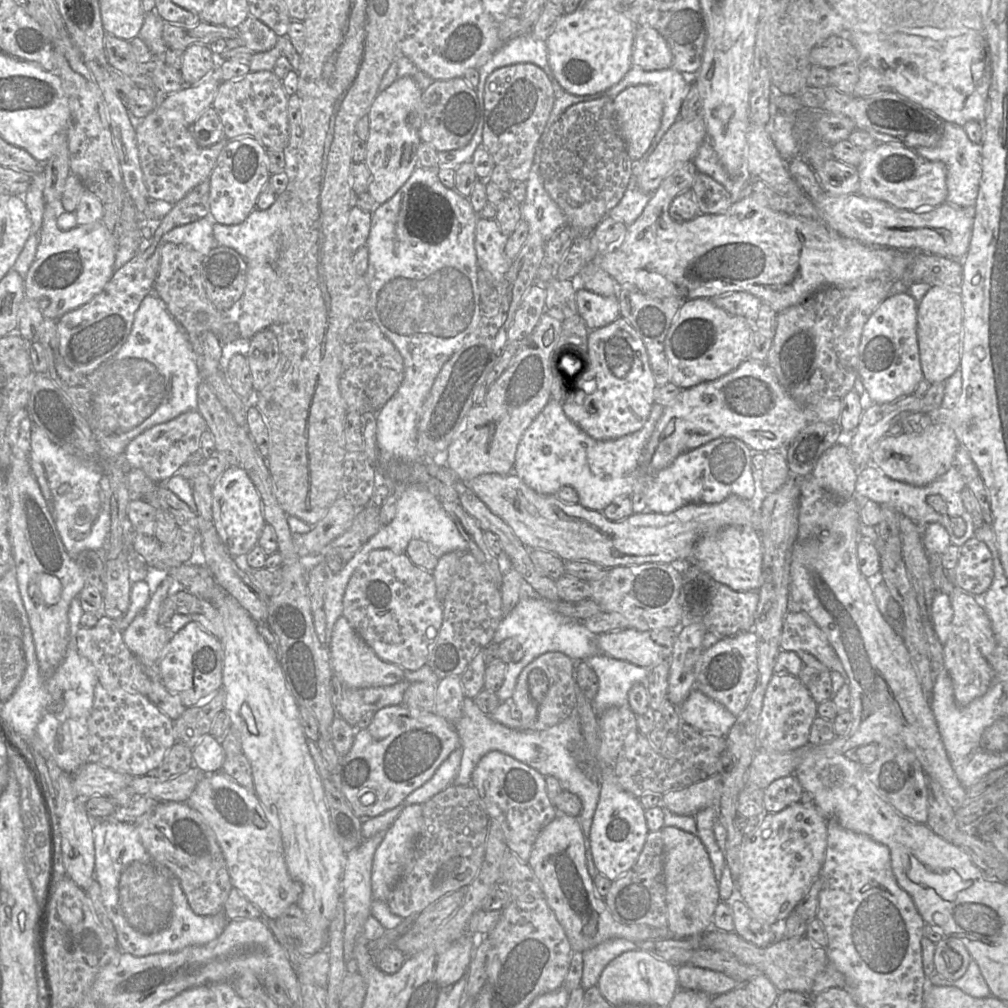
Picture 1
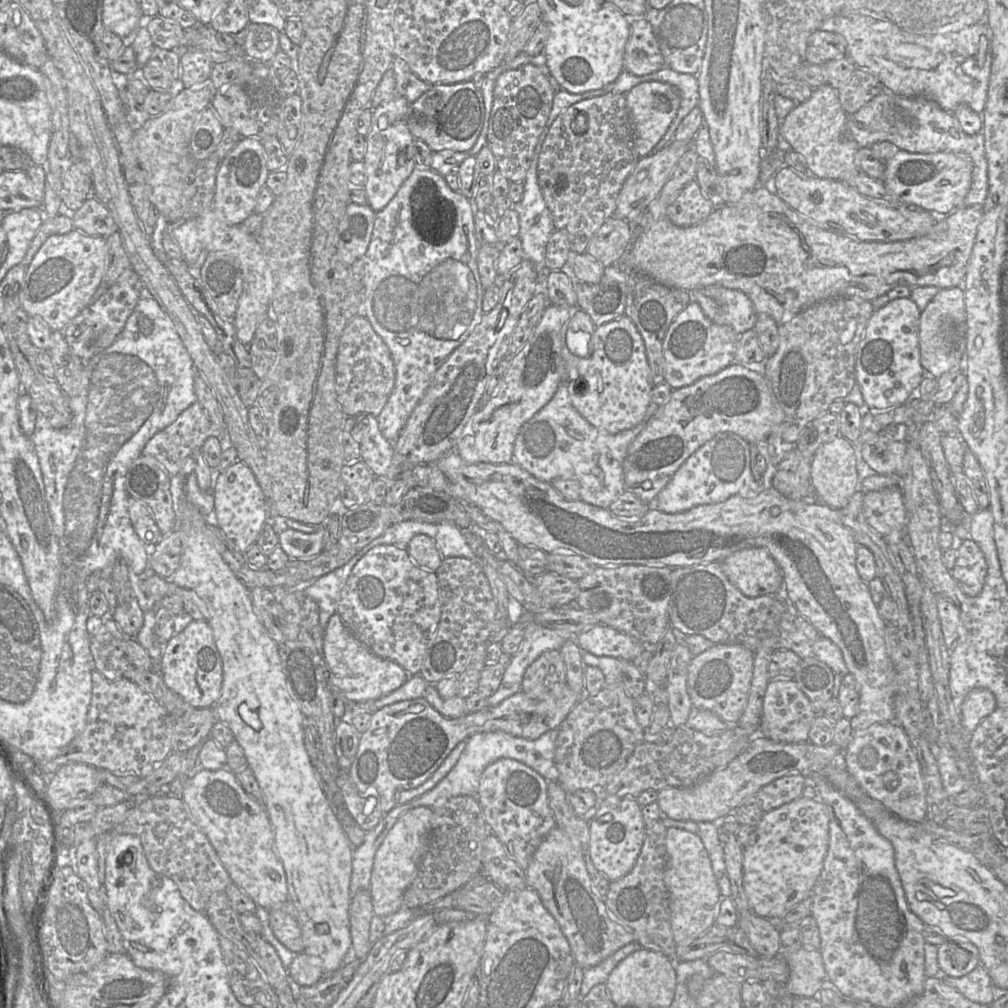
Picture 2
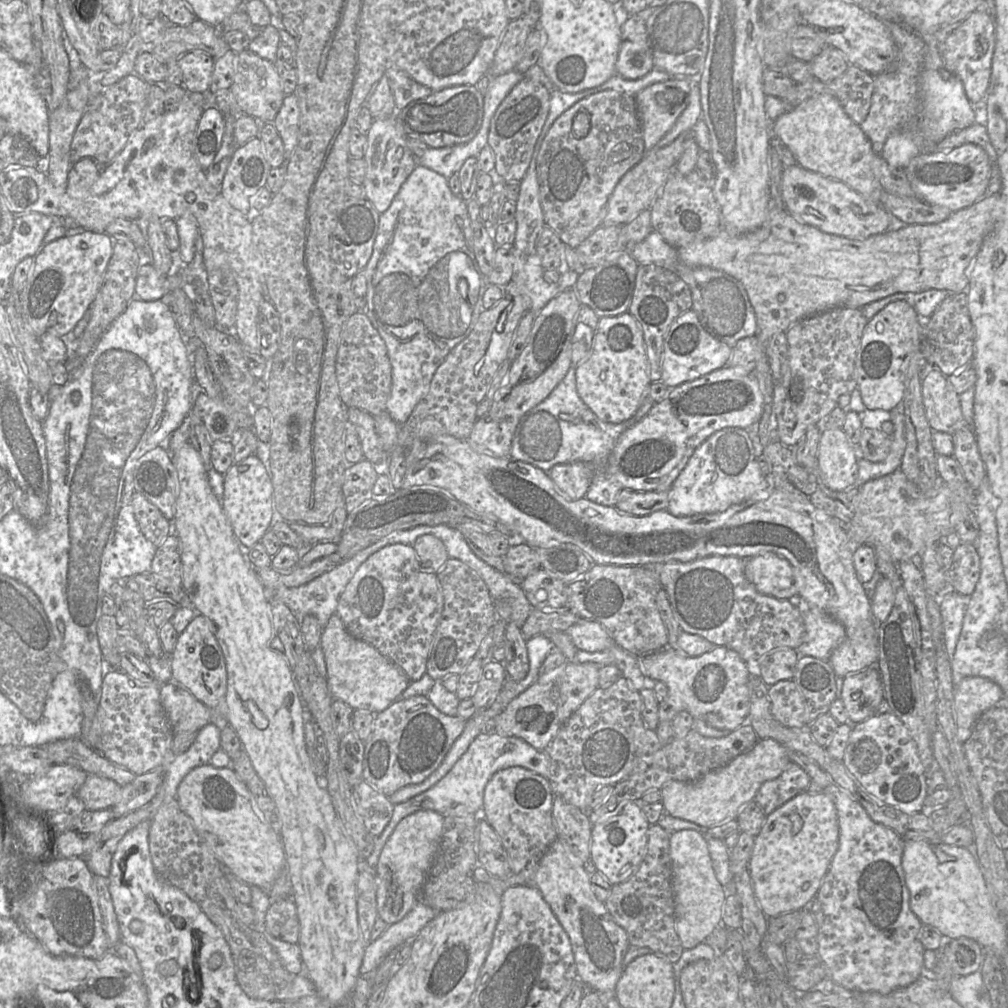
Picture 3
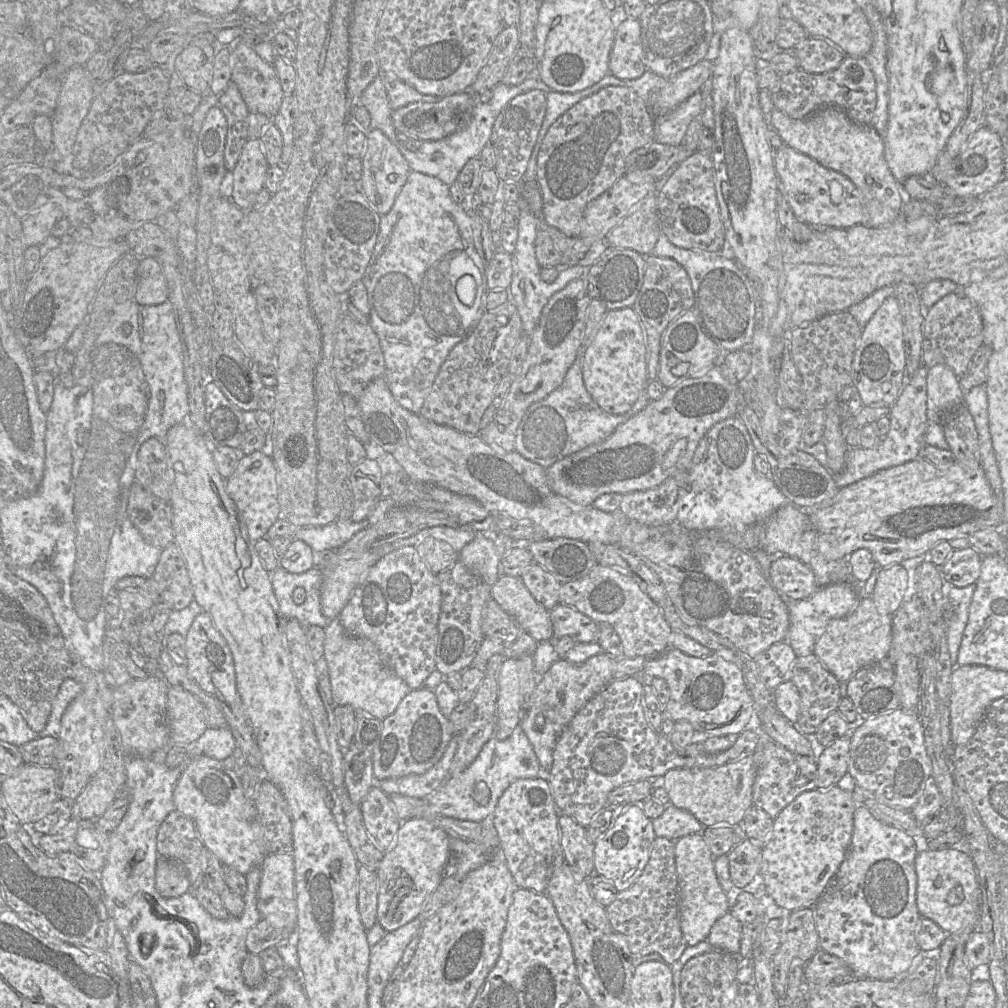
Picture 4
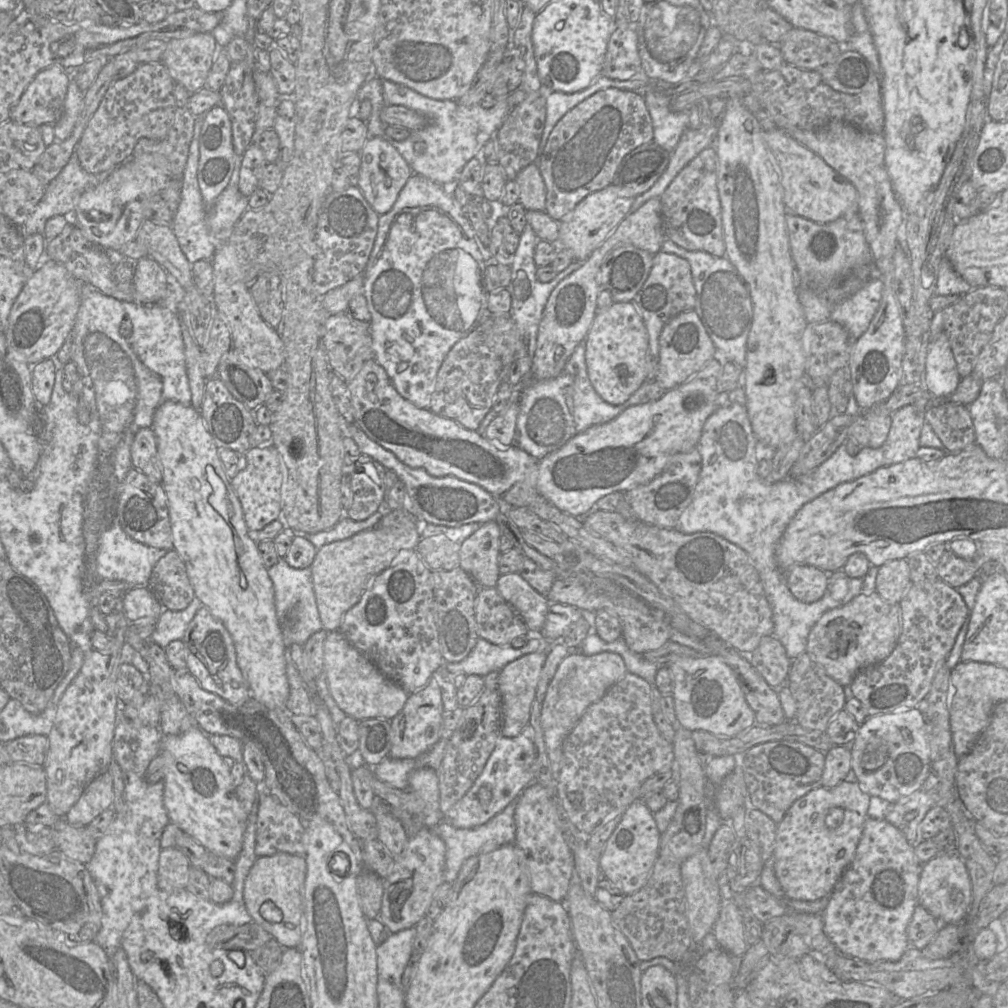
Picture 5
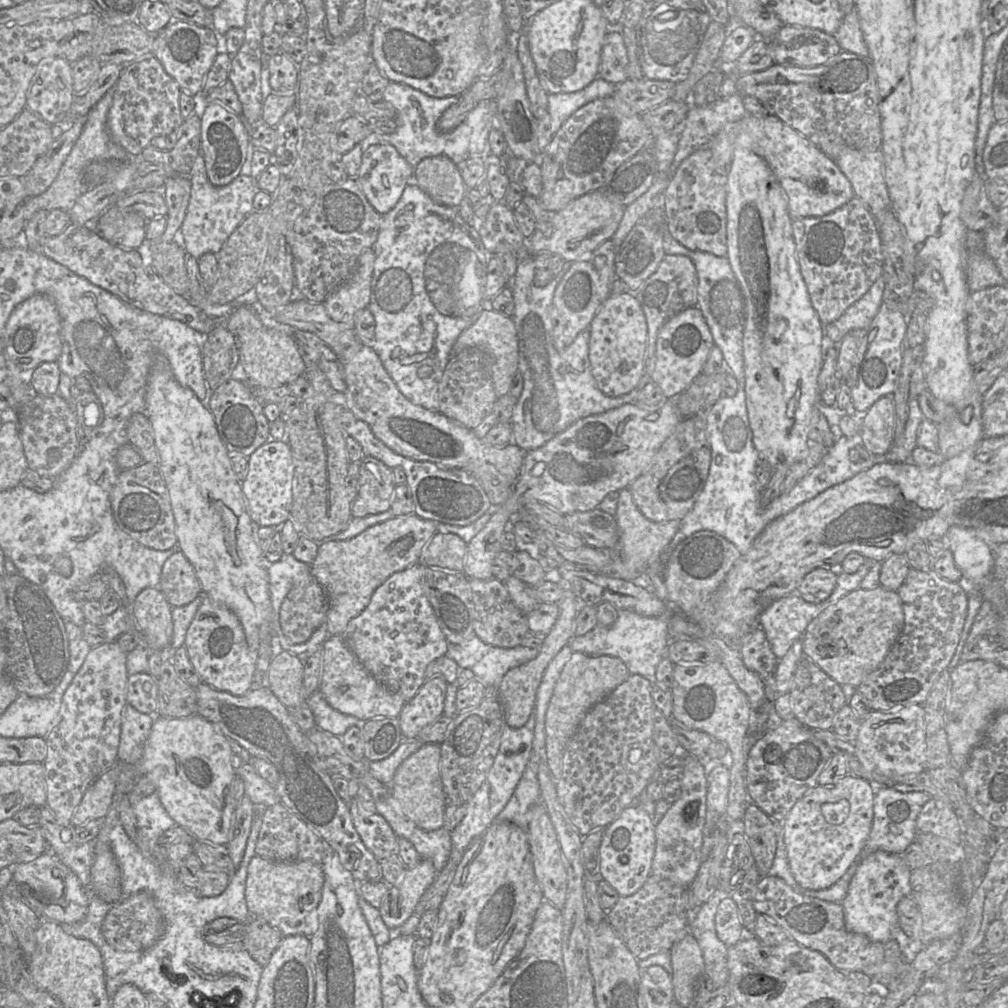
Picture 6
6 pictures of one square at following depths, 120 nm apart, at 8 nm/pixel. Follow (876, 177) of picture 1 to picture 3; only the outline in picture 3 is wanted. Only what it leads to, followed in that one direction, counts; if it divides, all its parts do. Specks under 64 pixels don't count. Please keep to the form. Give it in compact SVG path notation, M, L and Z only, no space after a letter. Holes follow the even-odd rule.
M967 143L950 151L925 151L913 158L904 171L917 198L955 212L985 196L992 164L982 147Z

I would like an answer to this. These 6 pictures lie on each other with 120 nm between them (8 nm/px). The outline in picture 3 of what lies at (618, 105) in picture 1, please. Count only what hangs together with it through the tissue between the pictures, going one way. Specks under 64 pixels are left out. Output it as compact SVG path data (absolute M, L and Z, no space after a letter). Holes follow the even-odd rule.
M671 77L636 94L646 151L656 147L658 141L672 128L689 103L690 90L687 77Z

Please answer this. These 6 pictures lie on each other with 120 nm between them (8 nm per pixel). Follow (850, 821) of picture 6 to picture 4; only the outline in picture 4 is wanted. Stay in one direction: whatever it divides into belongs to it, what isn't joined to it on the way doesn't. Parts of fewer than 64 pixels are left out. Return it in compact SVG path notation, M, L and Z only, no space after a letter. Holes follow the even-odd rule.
M834 785L828 790L812 789L798 795L773 819L767 842L761 847L760 878L767 894L787 913L813 908L846 857L853 833L853 815L857 804L851 791Z

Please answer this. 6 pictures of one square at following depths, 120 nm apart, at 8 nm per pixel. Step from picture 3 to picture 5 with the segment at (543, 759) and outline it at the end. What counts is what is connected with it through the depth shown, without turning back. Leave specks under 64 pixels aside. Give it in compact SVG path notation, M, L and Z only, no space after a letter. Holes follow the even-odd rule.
M528 723L516 737L499 737L482 773L468 792L446 813L446 820L456 828L470 829L483 825L509 803L516 801L534 779L534 729Z

